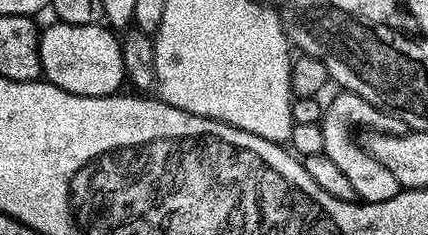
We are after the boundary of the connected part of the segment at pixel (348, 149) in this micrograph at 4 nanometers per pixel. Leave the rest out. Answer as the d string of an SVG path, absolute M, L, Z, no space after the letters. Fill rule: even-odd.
M337 92L337 95L330 100L329 106L327 102L327 109L324 111L319 125L323 134L324 153L342 170L343 176L347 176L347 184L351 184L354 195L361 202L391 200L391 196L395 196L403 189L399 180L395 180L395 176L391 176L391 172L387 172L387 168L383 168L383 164L379 164L379 160L370 156L369 151L363 149L355 141L355 134L353 138L352 132L349 131L349 126L365 126L361 128L368 128L378 134L404 134L407 127L403 124L403 120L395 120L395 116L375 108L375 104L367 104L367 100L363 100L363 96Z

